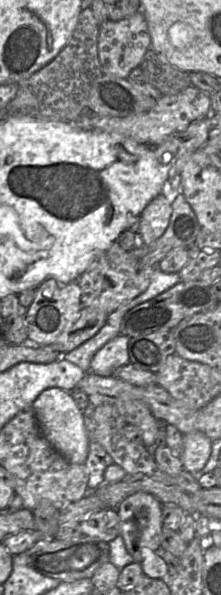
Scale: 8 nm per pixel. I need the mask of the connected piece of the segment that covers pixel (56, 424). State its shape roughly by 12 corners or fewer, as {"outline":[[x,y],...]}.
{"outline":[[48,388],[31,408],[43,436],[84,464],[89,439],[70,394]]}

